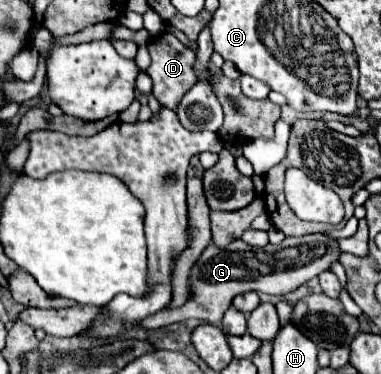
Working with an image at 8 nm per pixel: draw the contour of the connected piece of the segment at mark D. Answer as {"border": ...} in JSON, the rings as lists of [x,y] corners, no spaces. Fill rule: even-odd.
{"border":[[[162,33],[162,35],[154,37],[148,43],[148,51],[150,51],[150,57],[152,57],[152,63],[148,67],[148,75],[154,81],[152,93],[162,105],[174,109],[176,103],[182,99],[182,95],[192,89],[192,83],[198,83],[198,75],[196,75],[196,69],[194,69],[196,51],[192,47],[180,43],[172,33]]]}

